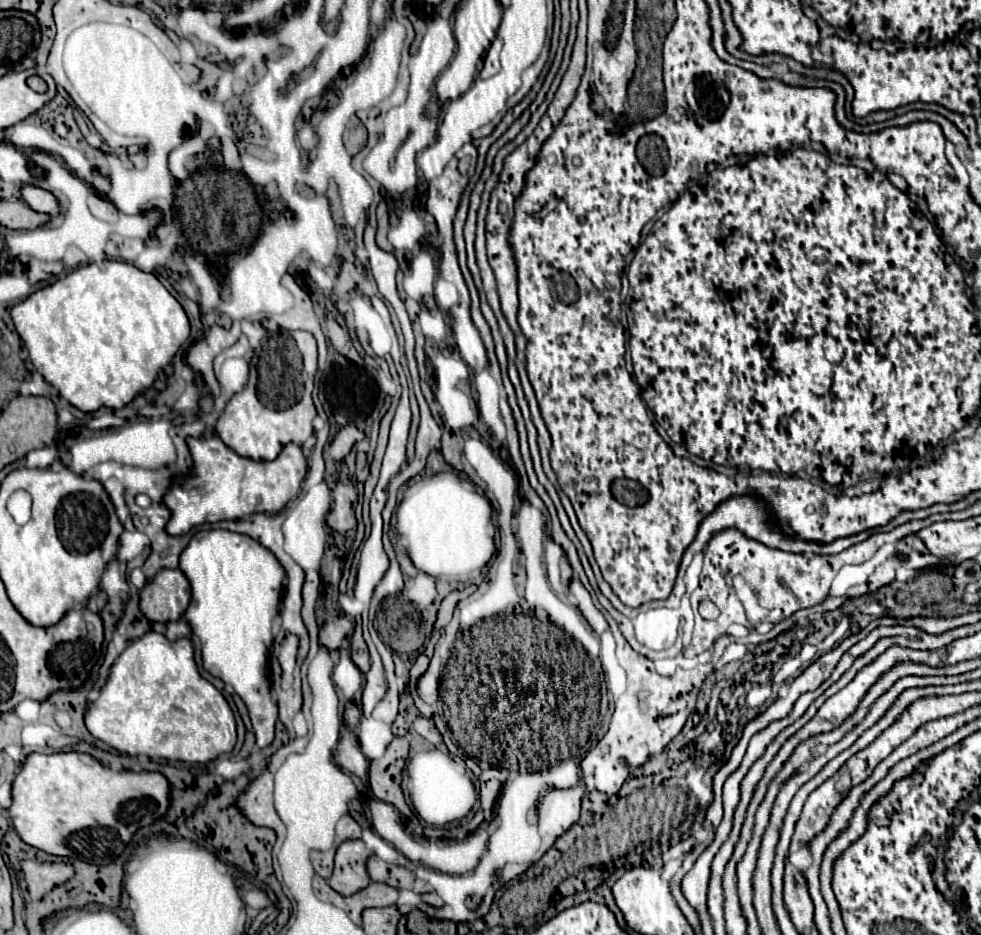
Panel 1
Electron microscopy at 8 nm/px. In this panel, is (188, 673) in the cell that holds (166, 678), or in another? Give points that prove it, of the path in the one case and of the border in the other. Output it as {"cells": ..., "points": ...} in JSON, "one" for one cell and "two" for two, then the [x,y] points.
{"cells":"one","points":[[179,686]]}

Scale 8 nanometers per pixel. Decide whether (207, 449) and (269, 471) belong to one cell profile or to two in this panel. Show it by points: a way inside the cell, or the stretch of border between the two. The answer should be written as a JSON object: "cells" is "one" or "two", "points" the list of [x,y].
{"cells":"one","points":[[206,450]]}

